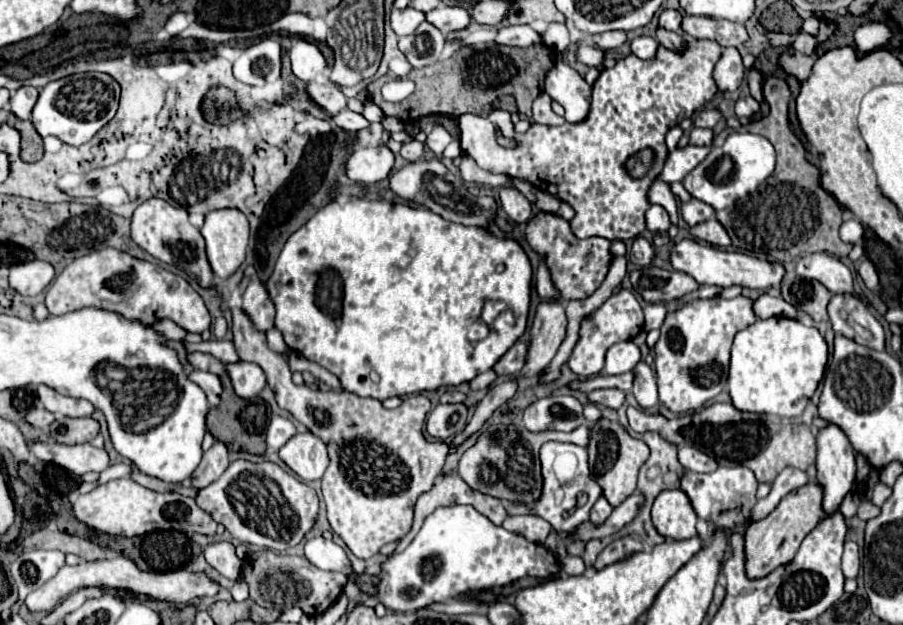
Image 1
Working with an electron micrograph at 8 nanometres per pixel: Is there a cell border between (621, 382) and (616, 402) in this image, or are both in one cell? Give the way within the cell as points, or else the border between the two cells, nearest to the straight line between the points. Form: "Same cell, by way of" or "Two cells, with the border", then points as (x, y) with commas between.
Two cells, with the border (587, 395), (590, 392), (592, 392), (592, 390), (604, 388), (619, 388), (620, 390), (623, 390), (625, 393), (627, 393)

